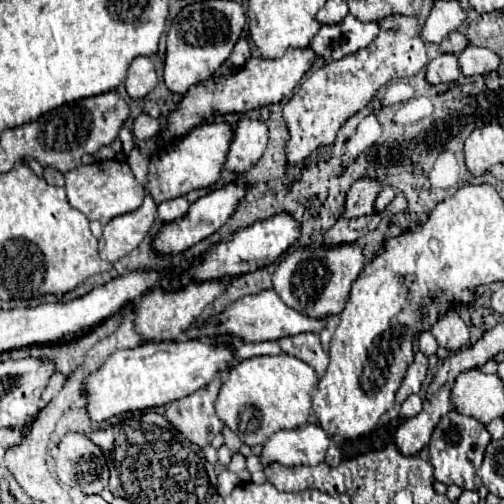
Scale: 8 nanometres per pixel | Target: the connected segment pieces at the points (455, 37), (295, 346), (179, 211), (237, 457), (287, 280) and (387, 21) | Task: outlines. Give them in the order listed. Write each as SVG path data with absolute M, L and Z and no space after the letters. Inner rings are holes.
M451 32L441 44L439 44L439 50L445 52L445 54L459 54L467 48L467 38L461 34L461 32Z
M303 332L295 336L287 336L279 340L279 346L285 354L291 354L303 362L307 362L317 376L321 378L329 366L329 356L323 352L319 336L315 332Z
M185 196L175 198L175 200L161 202L161 204L159 204L159 220L161 220L161 222L173 222L173 220L185 216L187 208L189 208L189 202L187 202Z
M233 454L233 460L229 464L229 470L235 472L245 482L245 460L243 460L243 454Z
M343 244L331 250L325 246L317 246L315 250L297 248L287 254L283 262L279 262L273 274L273 290L287 306L299 310L301 314L307 314L309 318L335 316L347 304L351 284L363 270L363 264L365 258L361 254L361 248L355 244Z
M381 18L379 34L371 42L371 46L357 50L355 54L347 54L347 58L331 60L323 68L311 72L311 76L303 80L293 98L283 106L283 120L289 128L289 140L285 144L287 164L297 166L317 148L333 144L337 130L353 114L357 114L357 110L365 108L389 80L413 76L425 64L425 42L421 38L417 18Z

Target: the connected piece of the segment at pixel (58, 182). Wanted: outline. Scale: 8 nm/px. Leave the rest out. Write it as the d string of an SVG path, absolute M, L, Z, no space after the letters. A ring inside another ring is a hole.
M51 167L44 168L44 179L49 185L63 187L65 184L65 176Z

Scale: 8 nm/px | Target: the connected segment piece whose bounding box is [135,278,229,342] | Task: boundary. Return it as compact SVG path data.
M227 278L219 280L205 280L205 282L189 282L183 288L177 290L151 290L151 294L143 294L135 302L137 318L135 318L135 330L147 340L147 342L163 342L163 340L179 340L185 330L197 320L197 316L203 312L207 304L211 304L215 298L219 298L229 286Z

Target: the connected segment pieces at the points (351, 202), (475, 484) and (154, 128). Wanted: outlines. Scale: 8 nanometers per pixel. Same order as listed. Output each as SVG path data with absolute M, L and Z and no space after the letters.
M369 178L357 180L357 182L351 186L351 190L347 192L345 212L343 212L341 216L343 216L343 218L359 218L359 216L371 214L379 186L381 186L381 184L379 184L377 180L369 180Z
M451 410L447 416L441 418L429 442L429 454L431 454L431 464L435 468L435 478L447 486L455 484L461 490L479 490L481 480L477 476L477 470L483 462L483 452L489 442L491 436L479 420Z
M139 114L135 118L135 124L133 124L133 134L139 140L149 140L149 138L153 138L159 132L159 128L161 128L159 120L151 118L149 114Z

